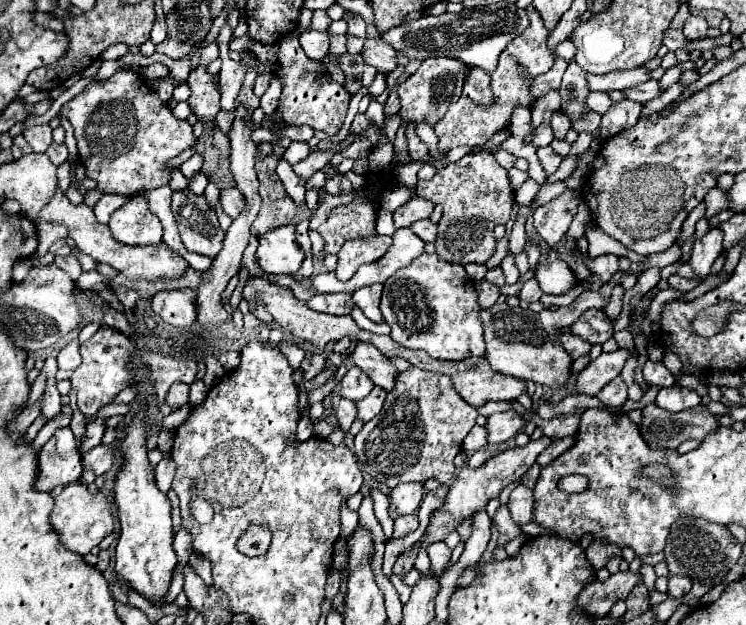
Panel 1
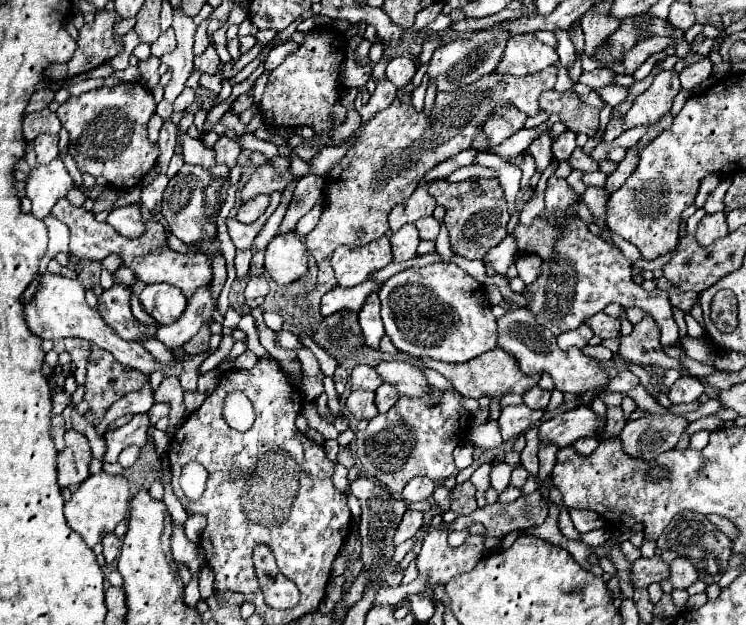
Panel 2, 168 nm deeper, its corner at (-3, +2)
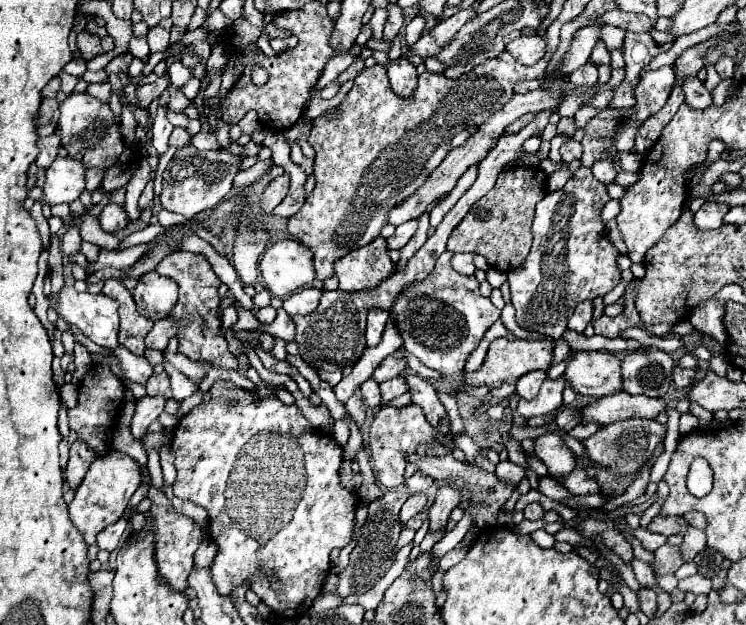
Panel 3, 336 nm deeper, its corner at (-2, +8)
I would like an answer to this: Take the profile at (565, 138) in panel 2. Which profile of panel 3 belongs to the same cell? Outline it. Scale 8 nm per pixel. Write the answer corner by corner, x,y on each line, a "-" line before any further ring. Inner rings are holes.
570,139
568,143
562,145
560,155
562,155
562,161
564,161
564,163
570,163
570,161
574,161
574,159
580,159
580,157
582,157
582,145
576,143
574,139

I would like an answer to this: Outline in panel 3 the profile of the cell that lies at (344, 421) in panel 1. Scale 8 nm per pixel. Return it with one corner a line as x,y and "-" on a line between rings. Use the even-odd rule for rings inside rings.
368,379
362,387
360,387
360,395
364,399
364,403
368,407
378,407
382,397
380,397
380,389
378,389
378,383
374,379

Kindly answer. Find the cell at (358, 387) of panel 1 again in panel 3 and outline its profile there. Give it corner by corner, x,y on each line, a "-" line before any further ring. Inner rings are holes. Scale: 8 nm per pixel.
396,351
396,353
388,355
388,357
376,367
376,371
374,371
374,379
376,379
378,383
388,381
388,379
394,379
394,377
402,375
402,371
404,371
406,367
408,367
408,363
406,363
404,355
402,355
400,351

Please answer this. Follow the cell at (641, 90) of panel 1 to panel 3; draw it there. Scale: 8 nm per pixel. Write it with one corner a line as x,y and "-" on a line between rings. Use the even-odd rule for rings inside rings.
570,95
570,97
566,97
564,103
560,105
558,115
560,115
560,117
572,117
572,115
580,109
580,105
582,105
580,101
584,101
582,95

